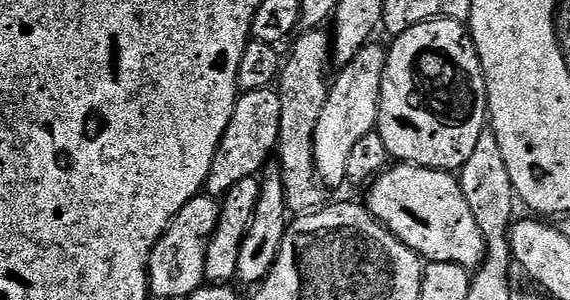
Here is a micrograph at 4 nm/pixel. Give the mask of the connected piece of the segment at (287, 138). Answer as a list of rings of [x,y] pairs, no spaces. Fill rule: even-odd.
[[[322,30],[305,31],[293,44],[287,58],[276,93],[278,96],[278,140],[276,156],[280,165],[284,196],[287,209],[294,214],[307,213],[317,209],[322,203],[323,189],[316,179],[313,162],[312,134],[320,108],[327,96],[328,84],[324,82],[322,70],[330,52],[330,38]]]

